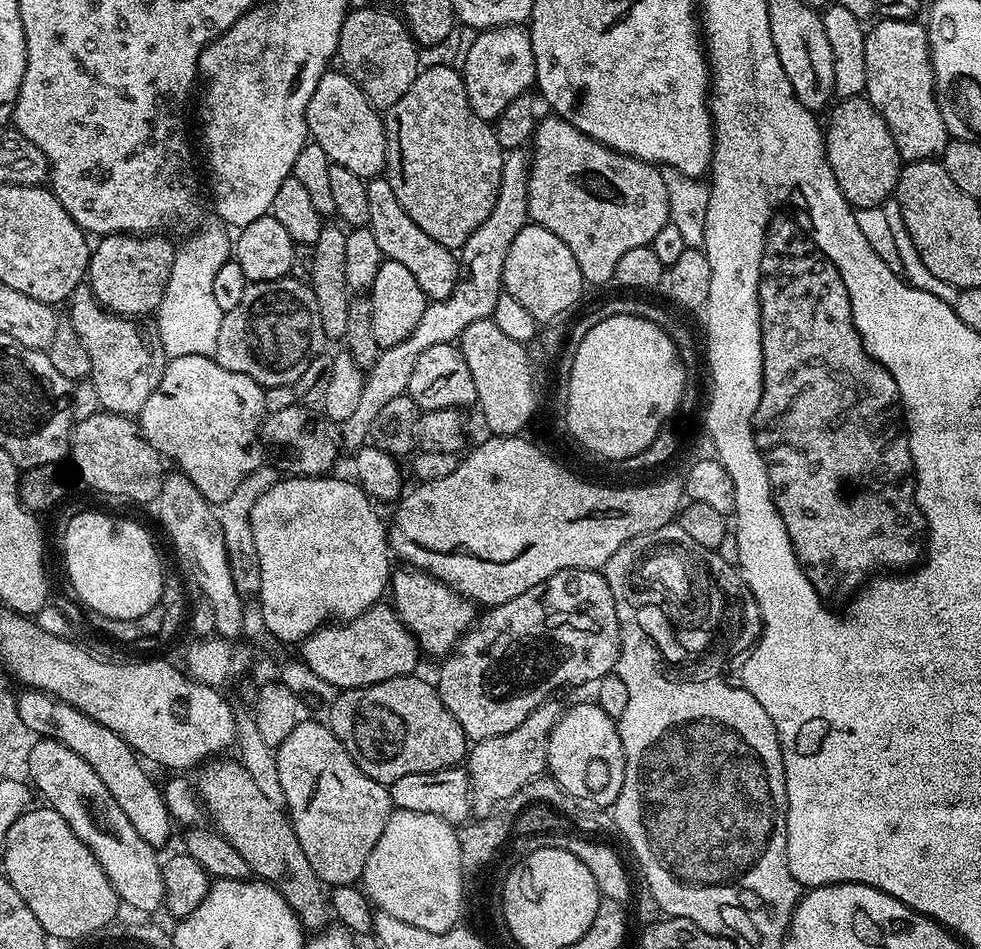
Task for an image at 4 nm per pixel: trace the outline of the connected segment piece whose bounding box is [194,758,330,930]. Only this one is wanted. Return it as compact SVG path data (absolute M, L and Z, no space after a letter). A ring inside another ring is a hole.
M224 758L209 759L195 773L197 776L194 779L195 791L207 815L208 812L212 815L211 823L215 831L224 836L226 842L230 842L230 846L234 846L234 850L242 854L242 858L246 858L249 869L259 879L280 891L282 898L286 898L286 902L300 919L301 928L323 928L330 920L330 904L325 893L324 896L320 893L322 882L318 874L314 874L314 866L310 866L306 854L302 854L302 846L298 846L298 838L285 809L264 797L262 790L258 790L254 783L254 778L250 778L250 774L246 774L246 770L235 759L220 759Z

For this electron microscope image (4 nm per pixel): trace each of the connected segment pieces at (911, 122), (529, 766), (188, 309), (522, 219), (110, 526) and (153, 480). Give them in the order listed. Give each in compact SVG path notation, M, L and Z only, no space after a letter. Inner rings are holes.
M881 19L866 35L866 99L886 118L904 162L943 157L950 139L936 101L928 30L916 20Z
M549 698L538 705L534 711L514 730L498 734L494 738L475 741L466 756L466 771L472 785L471 815L479 818L490 816L494 806L503 805L510 797L523 792L525 786L546 768L546 745L548 732L562 715L562 708Z
M219 223L201 230L192 236L177 251L174 266L170 270L170 282L166 282L166 294L154 313L156 330L164 347L164 355L174 356L211 356L215 357L218 346L218 329L222 327L224 312L218 310L214 299L214 274L230 258L230 236Z
M512 150L504 157L502 166L502 182L498 190L498 198L494 202L494 210L490 210L490 218L470 234L470 238L459 249L458 256L466 265L466 271L457 280L451 296L445 300L433 300L422 314L418 326L410 333L410 338L402 338L398 346L383 349L372 368L367 369L362 386L362 394L358 397L358 406L350 418L339 425L340 440L349 450L365 447L369 443L368 435L374 426L374 418L390 402L390 398L398 398L407 393L410 378L414 375L414 366L418 357L430 346L450 344L459 341L461 334L470 326L470 322L478 322L491 317L494 305L498 302L504 286L504 267L506 254L510 250L510 242L529 223L528 218L528 169L530 156L524 150Z
M80 512L64 528L64 568L76 596L88 610L115 620L136 620L146 614L160 600L166 579L160 556L152 536L140 524L123 520L120 516L107 516L104 512Z
M101 410L79 421L72 433L70 460L76 463L81 478L96 492L137 500L140 504L148 504L151 500L153 503L160 495L161 453L142 435L139 423L131 416Z

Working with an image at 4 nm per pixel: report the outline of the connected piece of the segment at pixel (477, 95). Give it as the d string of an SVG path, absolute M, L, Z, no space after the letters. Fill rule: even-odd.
M504 24L501 28L486 28L475 33L472 45L464 52L462 75L470 110L478 118L494 122L514 102L516 96L525 95L536 82L536 63L532 53L532 38L527 27Z

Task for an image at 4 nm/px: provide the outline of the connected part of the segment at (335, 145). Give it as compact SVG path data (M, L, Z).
M329 70L324 73L318 86L314 86L306 118L311 139L326 150L331 163L346 166L346 170L358 174L366 182L383 173L386 162L384 116L345 72Z

